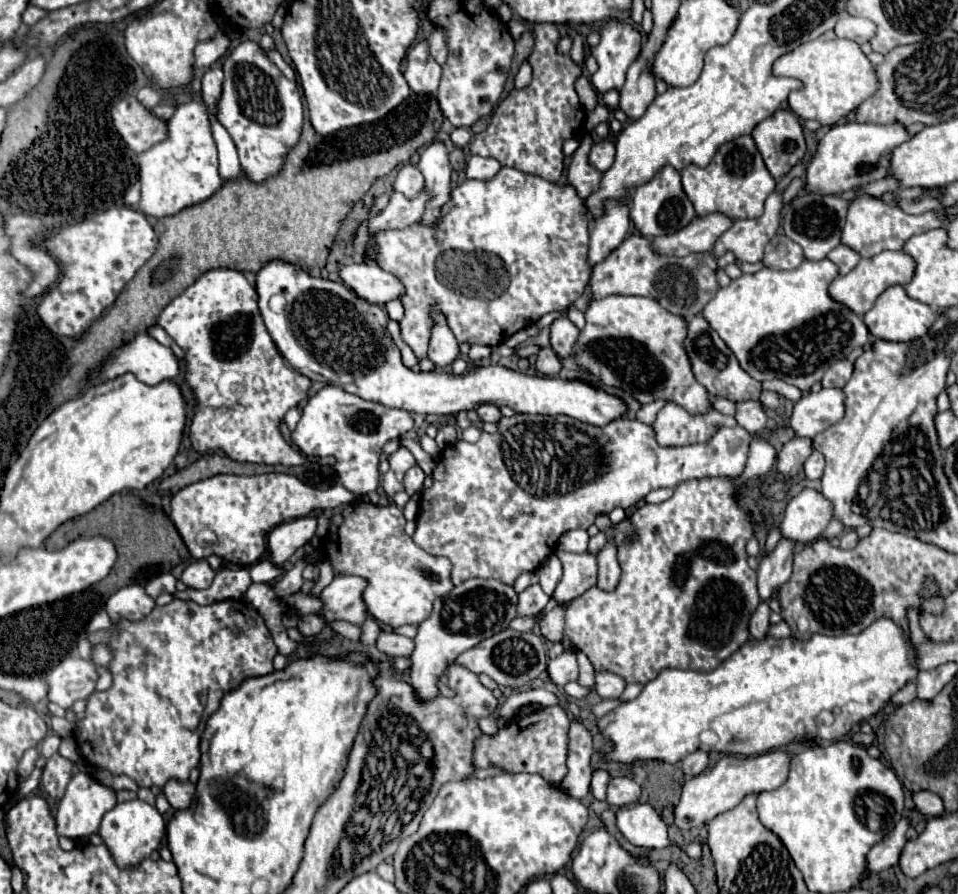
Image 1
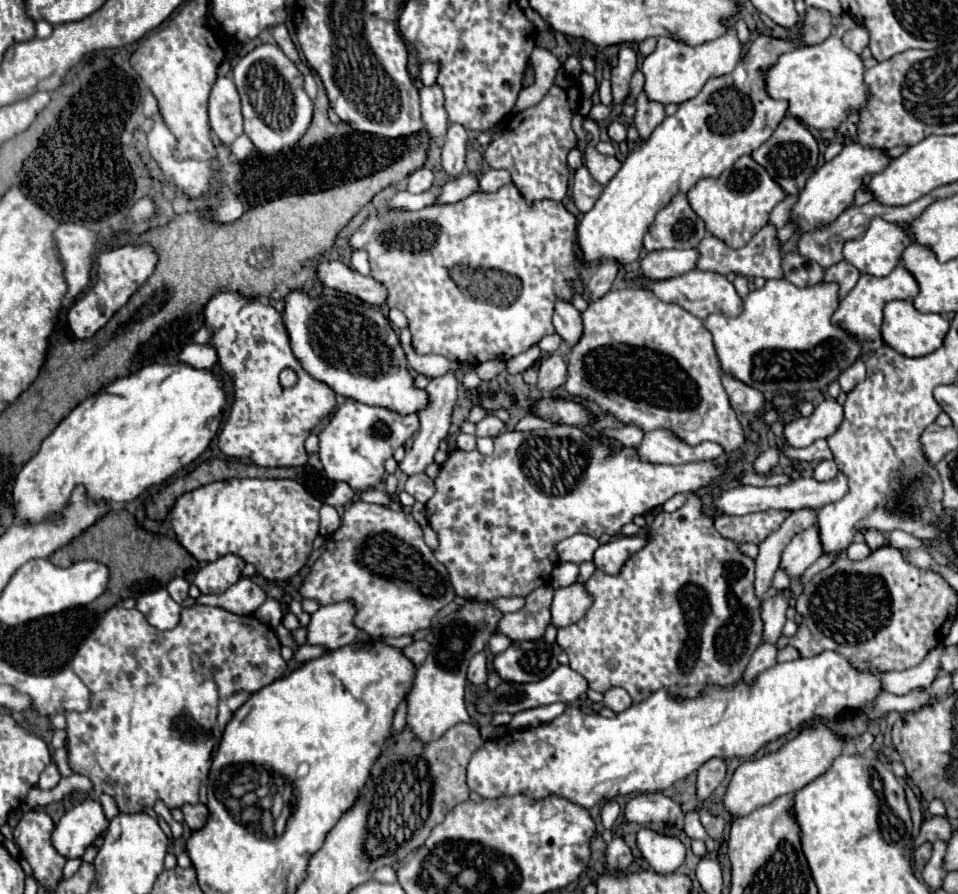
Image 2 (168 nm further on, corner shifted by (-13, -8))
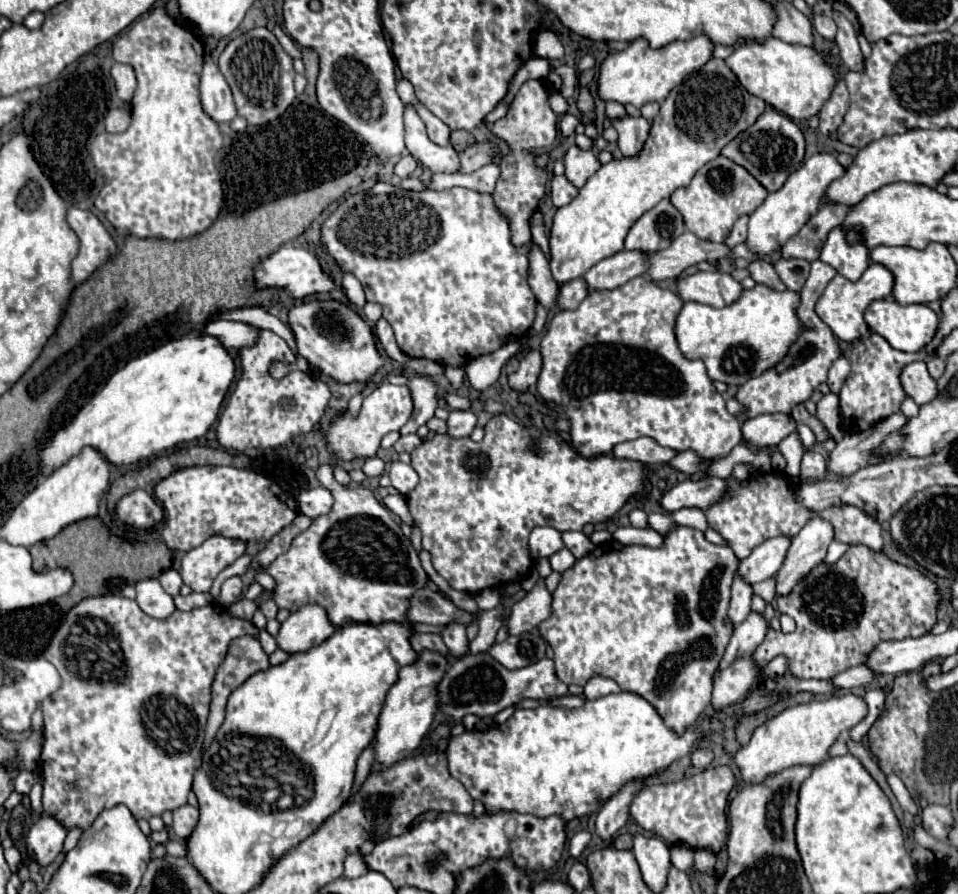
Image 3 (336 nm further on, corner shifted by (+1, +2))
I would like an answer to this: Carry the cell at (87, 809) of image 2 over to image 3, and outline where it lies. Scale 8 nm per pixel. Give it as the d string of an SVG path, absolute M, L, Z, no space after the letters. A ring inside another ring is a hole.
M42 814L26 832L26 850L34 862L48 866L60 852L66 838L66 828L52 816Z

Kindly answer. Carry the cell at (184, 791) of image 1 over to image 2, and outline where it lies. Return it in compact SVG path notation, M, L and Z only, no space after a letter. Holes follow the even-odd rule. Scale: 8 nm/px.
M200 802L198 804L184 804L182 812L184 812L184 822L190 826L190 830L200 830L208 820L208 808Z

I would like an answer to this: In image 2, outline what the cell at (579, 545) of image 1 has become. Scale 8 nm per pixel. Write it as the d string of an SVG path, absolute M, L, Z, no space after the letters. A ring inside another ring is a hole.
M574 534L566 540L562 540L556 546L556 552L560 556L562 562L574 562L574 564L582 564L582 562L592 562L592 556L598 548L598 540L588 536L588 534Z

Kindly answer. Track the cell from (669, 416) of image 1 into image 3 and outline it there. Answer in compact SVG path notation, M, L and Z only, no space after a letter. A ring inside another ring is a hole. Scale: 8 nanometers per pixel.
M636 438L636 440L630 440L630 442L622 442L622 444L614 446L612 454L614 454L616 458L642 462L642 464L646 464L646 466L664 464L664 462L670 462L670 460L676 456L674 450L662 448L662 446L656 444L652 438Z

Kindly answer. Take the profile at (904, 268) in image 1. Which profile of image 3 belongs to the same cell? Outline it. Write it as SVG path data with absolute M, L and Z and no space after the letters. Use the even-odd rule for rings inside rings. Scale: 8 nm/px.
M870 264L864 270L864 274L862 274L862 278L858 282L850 282L850 280L842 278L842 276L834 276L828 282L826 290L822 292L822 296L818 298L818 302L816 302L816 314L834 332L836 338L846 340L846 342L858 340L858 338L870 334L870 330L868 330L866 322L864 322L864 310L868 308L870 302L884 300L886 296L890 296L892 286L894 286L894 276L882 264Z

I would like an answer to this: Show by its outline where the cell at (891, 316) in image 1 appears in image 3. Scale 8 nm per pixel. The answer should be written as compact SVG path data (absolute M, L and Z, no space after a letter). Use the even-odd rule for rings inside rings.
M876 300L866 308L864 320L872 332L880 334L882 338L888 340L892 348L902 352L918 352L926 348L938 330L938 316L926 304L902 306L894 300Z

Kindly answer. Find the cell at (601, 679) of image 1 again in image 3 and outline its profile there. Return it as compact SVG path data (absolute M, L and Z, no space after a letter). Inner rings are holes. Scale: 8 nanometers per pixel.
M594 676L584 686L584 696L588 700L596 700L596 698L602 698L602 696L608 696L614 692L620 692L620 686L614 680L604 678L604 676Z

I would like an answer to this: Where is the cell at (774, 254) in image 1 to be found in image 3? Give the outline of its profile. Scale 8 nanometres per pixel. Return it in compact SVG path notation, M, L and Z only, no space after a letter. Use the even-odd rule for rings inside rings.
M778 260L774 264L780 280L786 284L788 290L792 292L800 292L800 288L804 286L808 274L810 274L810 264L806 260Z

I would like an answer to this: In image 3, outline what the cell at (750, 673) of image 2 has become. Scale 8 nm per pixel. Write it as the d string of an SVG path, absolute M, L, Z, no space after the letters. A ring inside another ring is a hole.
M752 656L738 658L732 666L722 670L714 678L714 690L712 690L712 706L714 708L724 708L738 698L742 698L748 688L760 678L758 668L752 662Z

